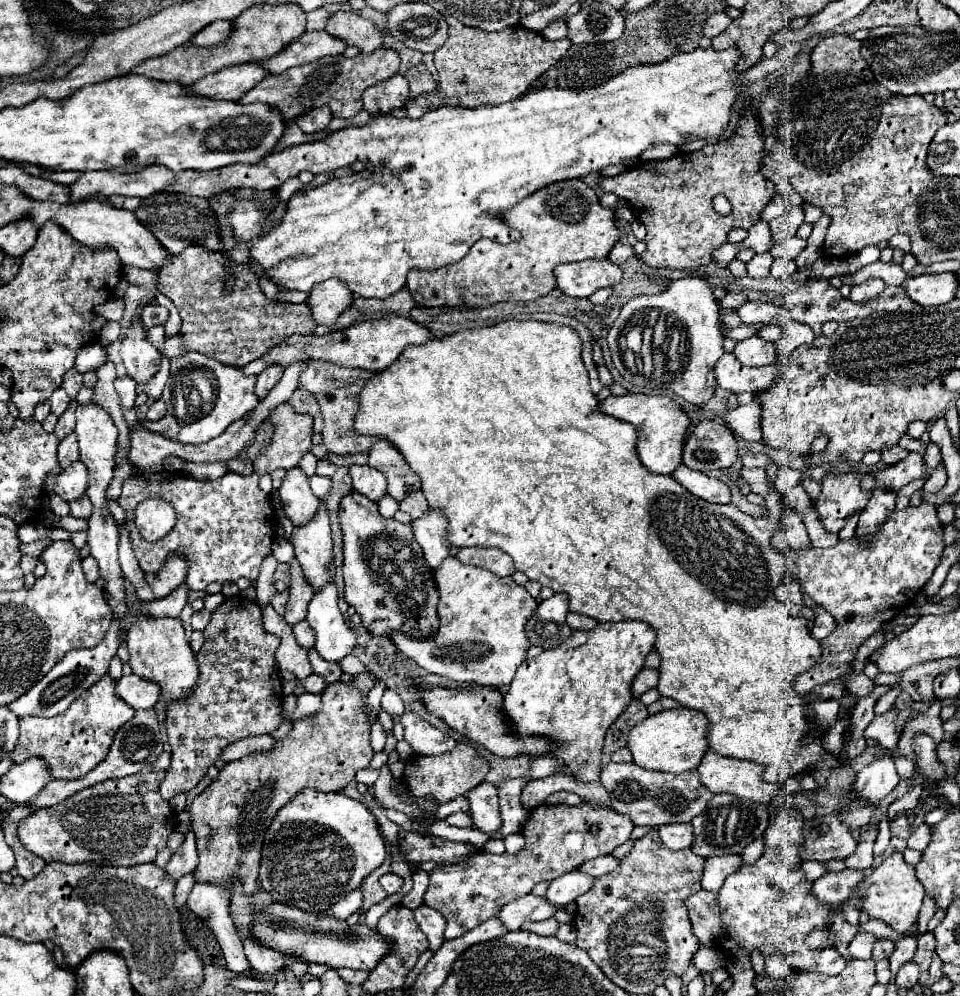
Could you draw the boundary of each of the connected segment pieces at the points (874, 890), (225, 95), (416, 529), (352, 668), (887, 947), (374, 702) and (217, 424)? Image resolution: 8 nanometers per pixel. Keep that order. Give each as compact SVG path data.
M892 853L890 857L886 857L876 869L874 873L864 879L860 883L860 891L864 895L864 903L862 909L872 917L872 919L880 919L886 925L890 925L896 933L904 935L904 933L912 933L916 923L918 923L918 913L922 907L922 897L924 897L924 887L916 877L916 869L912 865L908 865L902 859L902 853Z
M258 63L232 65L196 81L190 87L190 91L202 97L210 97L210 99L238 101L238 97L250 91L264 75L266 75L266 69L260 69Z
M430 507L420 519L412 521L412 533L420 543L428 565L436 569L448 557L448 549L450 549L450 541L446 537L444 513Z
M354 655L344 657L344 661L340 661L338 665L340 665L340 667L342 667L342 671L344 671L344 673L348 673L348 675L356 675L356 673L366 671L366 667L364 667L364 665L354 657Z
M878 939L874 943L874 959L886 959L894 951L894 943L890 939Z
M380 683L378 687L374 687L370 693L368 693L368 705L370 705L370 711L374 713L374 717L378 717L378 713L380 713L380 697L382 697L382 693L384 693L384 683Z
M188 351L182 357L170 359L170 377L162 393L162 401L168 405L166 417L158 423L146 423L146 427L174 441L192 445L206 443L258 405L254 383L256 377L246 377L238 367L222 365L198 351Z

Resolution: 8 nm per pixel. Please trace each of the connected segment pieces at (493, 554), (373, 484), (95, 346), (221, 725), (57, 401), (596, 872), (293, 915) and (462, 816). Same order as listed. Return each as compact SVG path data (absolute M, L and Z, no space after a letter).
M466 547L462 549L456 559L464 565L474 565L474 567L482 567L488 569L500 577L512 575L514 573L514 565L512 559L500 551L500 549L476 549L476 547Z
M352 465L348 475L352 477L354 489L372 501L378 501L386 493L386 477L378 469L368 465Z
M94 341L94 343L88 343L88 345L82 345L76 349L76 361L74 361L74 367L80 371L80 373L86 373L86 371L92 371L92 369L98 369L104 361L108 359L104 347Z
M244 595L226 599L212 613L208 627L204 629L204 639L206 641L196 655L200 677L194 693L166 705L164 725L172 747L172 763L160 785L160 795L164 799L196 787L228 743L250 735L270 733L280 725L282 681L274 659L280 639L266 633L262 609Z
M58 387L58 389L54 389L54 393L50 395L50 405L52 405L52 413L60 417L60 415L64 413L64 409L68 407L68 401L70 401L70 397L68 397L68 393L64 391L64 387Z
M604 855L604 857L598 857L598 859L590 859L586 863L580 865L580 869L592 877L602 877L614 869L618 869L620 865L620 859L614 857L614 855Z
M282 903L266 907L252 923L254 937L280 953L296 955L308 963L326 963L330 967L348 967L370 971L388 953L388 941L376 931L370 931L364 923L348 927L346 921L334 921L330 917L318 917L302 909L294 909Z
M464 811L452 813L450 817L446 817L446 823L454 825L454 827L472 827L472 821L470 821L470 817Z

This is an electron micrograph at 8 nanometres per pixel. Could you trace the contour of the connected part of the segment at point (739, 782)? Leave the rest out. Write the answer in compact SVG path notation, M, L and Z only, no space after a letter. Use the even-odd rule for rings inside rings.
M712 749L706 751L702 763L698 765L696 769L700 773L700 781L706 789L710 789L714 795L718 793L730 793L730 795L736 795L740 799L750 799L750 801L758 801L758 803L770 803L778 791L780 791L780 785L778 783L766 783L762 781L762 771L764 767L758 765L758 763L752 763L752 761L742 761L742 759L730 759L730 757L722 757L718 753L714 753Z

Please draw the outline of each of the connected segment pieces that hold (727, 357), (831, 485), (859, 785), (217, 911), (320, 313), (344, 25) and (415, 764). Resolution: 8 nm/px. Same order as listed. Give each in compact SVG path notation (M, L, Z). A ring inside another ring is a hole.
M724 353L716 363L718 385L732 393L748 391L752 395L760 395L772 383L778 381L780 373L782 373L780 361L774 361L766 367L746 367L734 357L734 353Z
M828 473L822 481L822 493L816 501L816 511L826 531L838 533L846 519L864 509L872 491L860 489L860 473Z
M884 749L878 757L856 773L854 793L868 801L880 801L896 789L900 777L894 769L894 757Z
M196 883L186 905L200 919L206 919L206 925L212 929L216 941L220 943L226 967L234 973L250 973L250 963L242 953L242 939L238 937L228 913L230 893L220 885Z
M328 279L314 285L314 289L308 293L306 305L314 313L314 321L320 325L334 325L336 317L352 305L352 299L352 291L342 281Z
M352 11L332 13L326 21L326 31L334 37L344 39L348 45L360 47L362 53L370 53L384 45L380 29Z
M458 743L450 753L444 753L444 755L410 757L404 769L404 783L416 797L430 795L438 803L446 803L474 789L474 785L484 781L486 773L488 773L488 761L472 745Z

